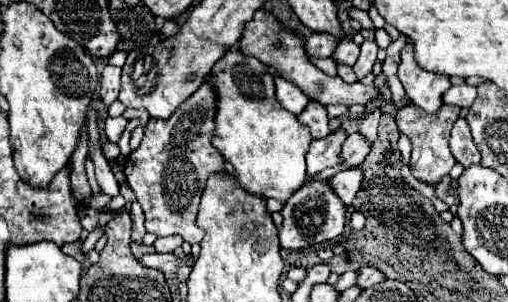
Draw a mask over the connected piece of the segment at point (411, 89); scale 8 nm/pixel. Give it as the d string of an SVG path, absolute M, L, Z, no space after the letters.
M407 42L401 50L401 62L397 72L407 96L413 104L421 106L427 112L437 112L443 104L441 96L445 90L449 90L451 82L443 74L433 74L427 70L421 70L413 58L413 46Z

